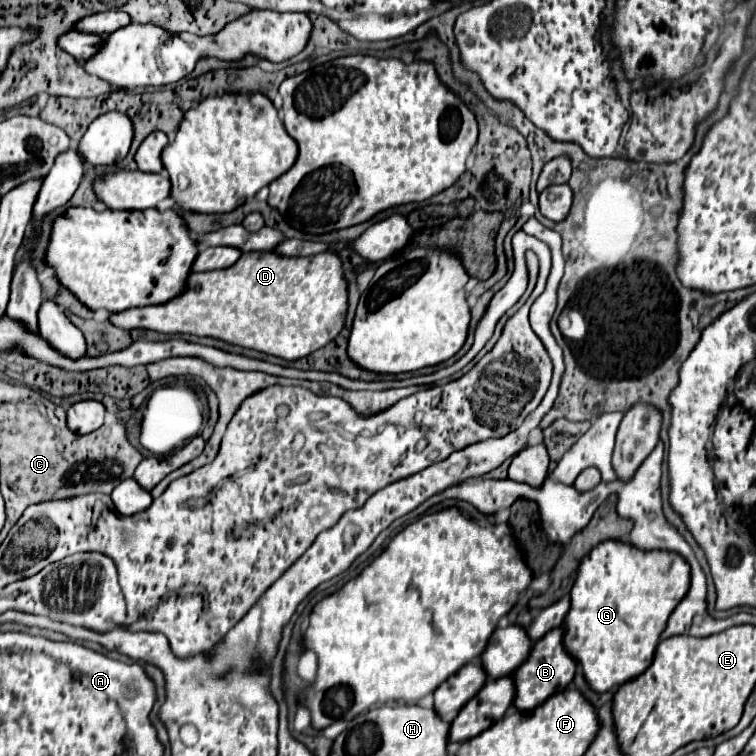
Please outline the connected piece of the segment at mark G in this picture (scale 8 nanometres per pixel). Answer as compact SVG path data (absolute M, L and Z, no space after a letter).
M605 540L585 556L571 590L571 610L565 620L565 648L575 656L595 692L607 692L617 684L625 684L651 666L667 620L689 592L689 586L691 566L677 552L641 550L623 540Z

